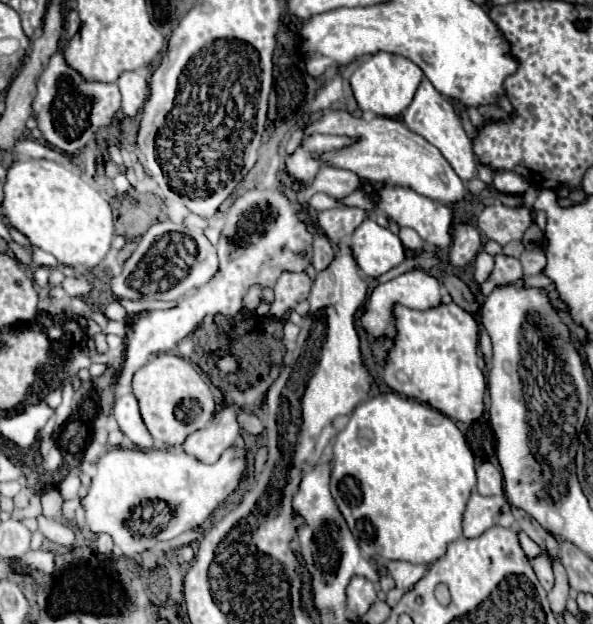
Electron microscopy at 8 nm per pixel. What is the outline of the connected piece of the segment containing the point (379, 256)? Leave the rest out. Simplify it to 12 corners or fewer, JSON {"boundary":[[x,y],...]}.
{"boundary":[[373,218],[355,228],[359,270],[381,276],[405,260],[399,236]]}

